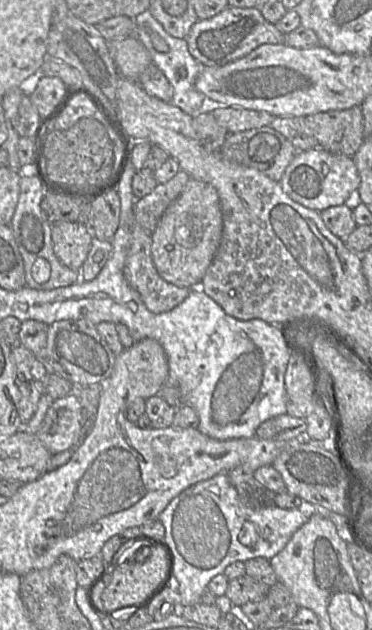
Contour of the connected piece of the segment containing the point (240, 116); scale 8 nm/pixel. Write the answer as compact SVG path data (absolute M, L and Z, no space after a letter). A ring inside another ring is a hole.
M219 107L209 111L217 123L229 133L242 132L253 128L269 126L274 116L265 111L242 107Z

